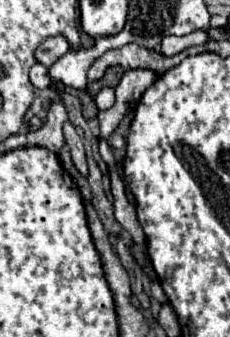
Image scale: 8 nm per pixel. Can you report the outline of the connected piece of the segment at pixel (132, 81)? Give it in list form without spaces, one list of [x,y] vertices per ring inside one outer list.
[[[128,69],[120,81],[120,85],[116,87],[116,101],[120,99],[122,103],[130,101],[138,101],[140,95],[156,81],[158,73],[154,73],[152,69]]]

